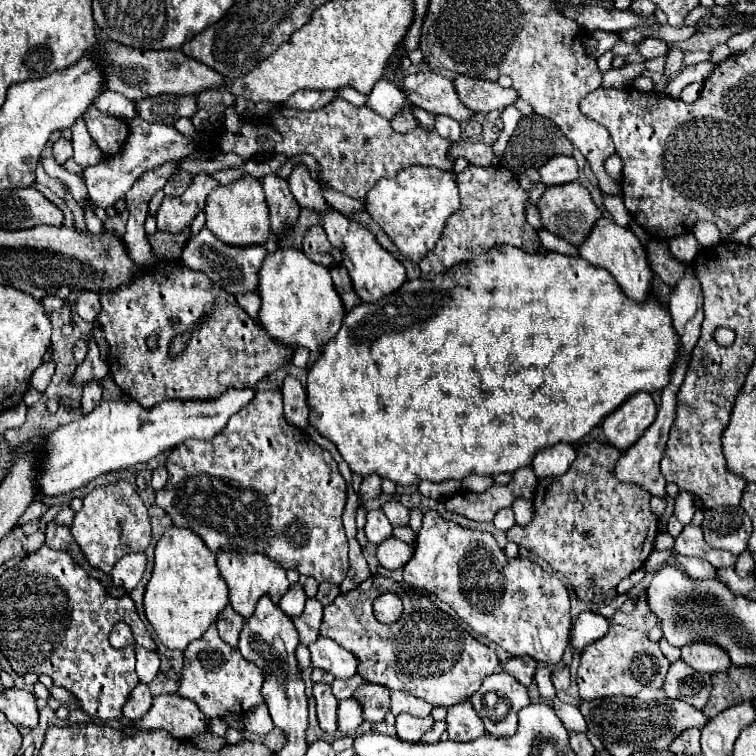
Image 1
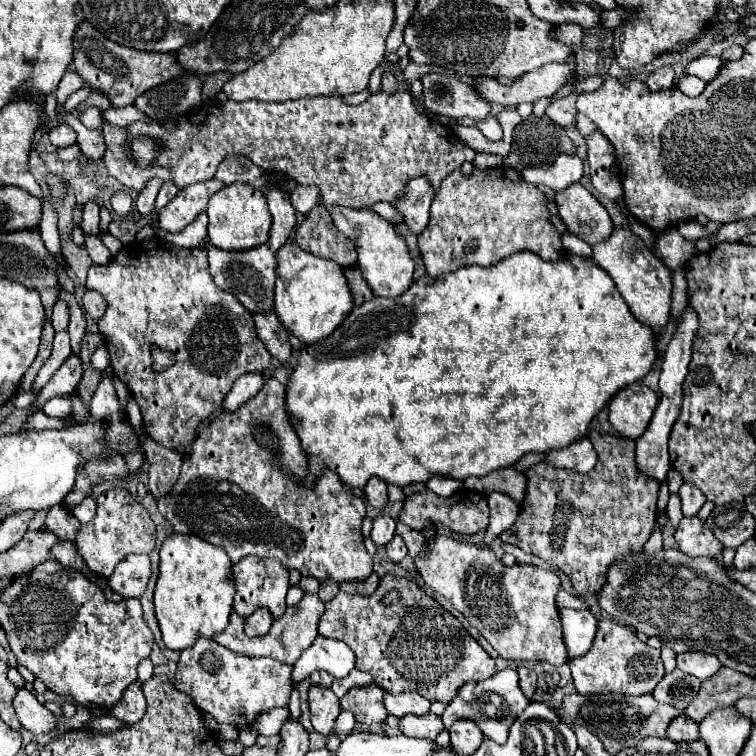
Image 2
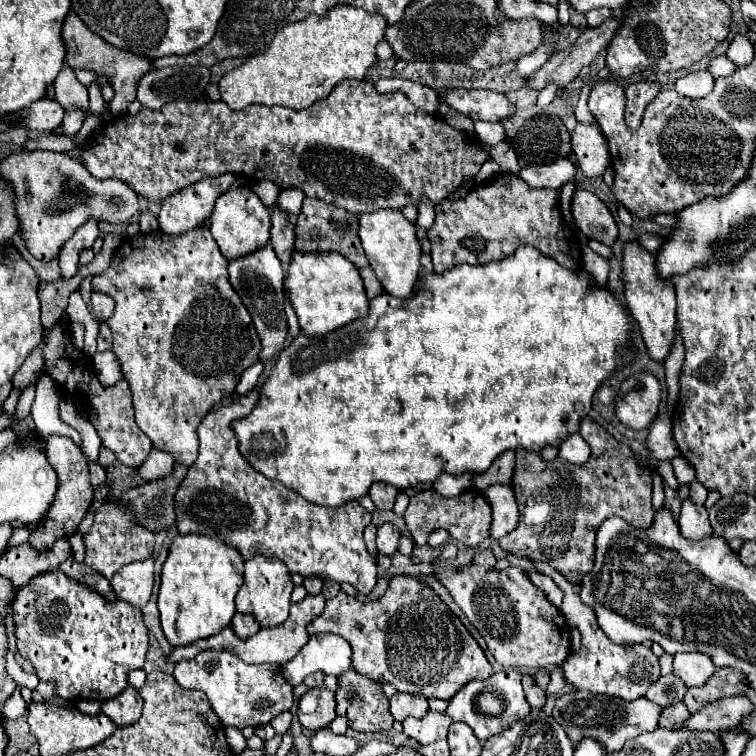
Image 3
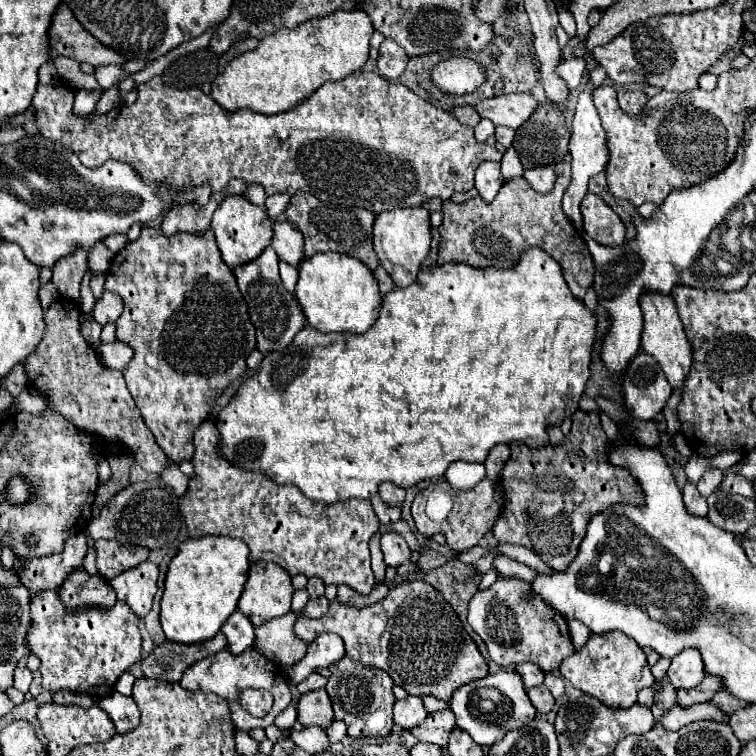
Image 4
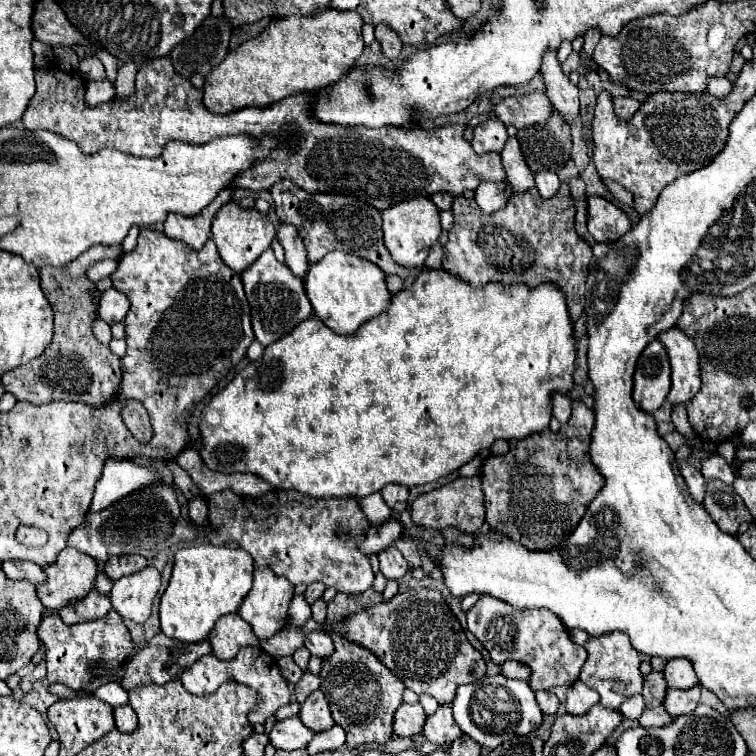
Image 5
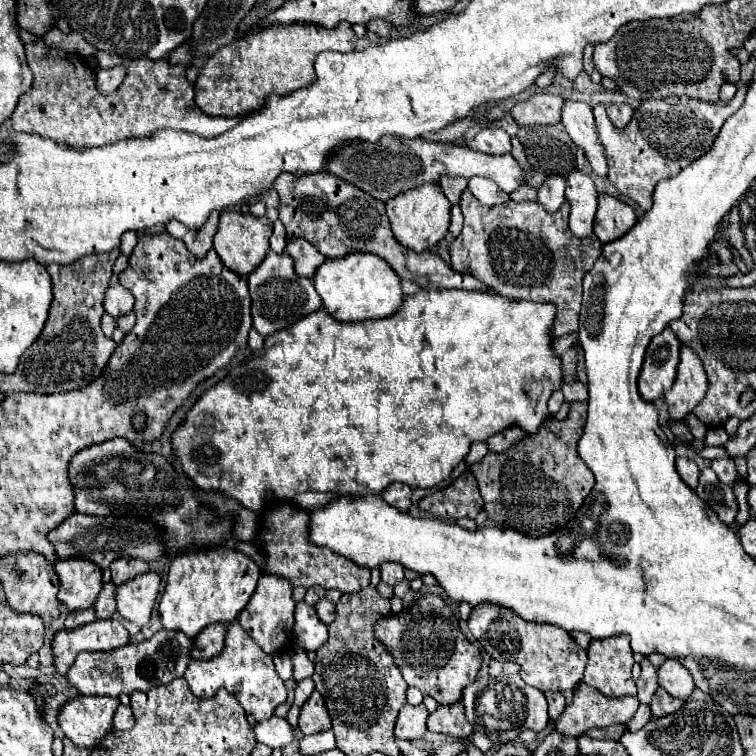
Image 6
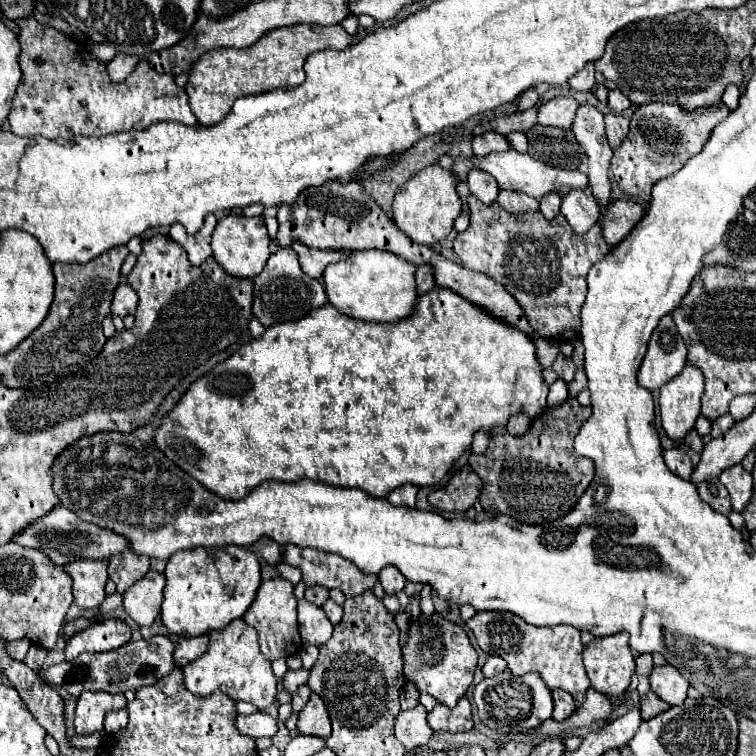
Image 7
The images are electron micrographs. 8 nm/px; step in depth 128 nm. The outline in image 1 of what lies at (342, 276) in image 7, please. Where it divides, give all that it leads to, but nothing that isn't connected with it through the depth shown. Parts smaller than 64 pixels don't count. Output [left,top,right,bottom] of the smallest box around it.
[258,248,344,352]

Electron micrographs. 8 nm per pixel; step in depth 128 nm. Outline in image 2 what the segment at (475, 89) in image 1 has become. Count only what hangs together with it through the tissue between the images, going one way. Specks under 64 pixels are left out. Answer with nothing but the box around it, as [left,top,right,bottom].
[474,54,576,106]

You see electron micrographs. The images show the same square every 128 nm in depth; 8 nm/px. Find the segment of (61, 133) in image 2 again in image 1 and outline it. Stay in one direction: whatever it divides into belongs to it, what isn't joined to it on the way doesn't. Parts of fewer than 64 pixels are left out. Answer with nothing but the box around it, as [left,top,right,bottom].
[54,138,72,164]

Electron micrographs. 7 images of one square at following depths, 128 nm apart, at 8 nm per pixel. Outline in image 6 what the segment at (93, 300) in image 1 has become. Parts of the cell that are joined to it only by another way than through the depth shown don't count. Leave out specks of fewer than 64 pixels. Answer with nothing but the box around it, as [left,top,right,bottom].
[104,284,134,318]

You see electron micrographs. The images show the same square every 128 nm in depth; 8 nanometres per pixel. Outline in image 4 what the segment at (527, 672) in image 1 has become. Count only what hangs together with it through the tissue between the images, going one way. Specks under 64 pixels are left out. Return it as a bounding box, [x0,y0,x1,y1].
[526,686,554,714]

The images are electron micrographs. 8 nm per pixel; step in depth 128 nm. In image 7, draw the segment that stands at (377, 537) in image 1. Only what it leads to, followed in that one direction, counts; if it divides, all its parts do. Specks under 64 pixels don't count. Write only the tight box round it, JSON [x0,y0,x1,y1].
[378,566,406,594]

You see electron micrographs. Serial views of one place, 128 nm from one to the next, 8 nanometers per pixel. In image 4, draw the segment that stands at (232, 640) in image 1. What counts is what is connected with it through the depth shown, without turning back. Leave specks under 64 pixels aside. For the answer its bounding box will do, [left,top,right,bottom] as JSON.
[140,596,330,682]

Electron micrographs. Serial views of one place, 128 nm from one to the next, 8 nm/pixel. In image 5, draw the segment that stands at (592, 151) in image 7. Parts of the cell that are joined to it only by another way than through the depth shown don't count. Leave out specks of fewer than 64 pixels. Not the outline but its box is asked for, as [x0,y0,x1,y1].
[542,52,580,124]

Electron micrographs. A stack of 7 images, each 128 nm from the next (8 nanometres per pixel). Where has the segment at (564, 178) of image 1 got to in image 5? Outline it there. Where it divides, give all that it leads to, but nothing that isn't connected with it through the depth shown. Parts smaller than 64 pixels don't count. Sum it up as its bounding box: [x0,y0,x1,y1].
[536,170,560,200]

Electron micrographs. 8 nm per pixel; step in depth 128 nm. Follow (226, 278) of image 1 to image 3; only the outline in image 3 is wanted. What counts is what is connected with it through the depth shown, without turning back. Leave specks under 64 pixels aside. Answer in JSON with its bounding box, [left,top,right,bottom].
[228,244,288,362]

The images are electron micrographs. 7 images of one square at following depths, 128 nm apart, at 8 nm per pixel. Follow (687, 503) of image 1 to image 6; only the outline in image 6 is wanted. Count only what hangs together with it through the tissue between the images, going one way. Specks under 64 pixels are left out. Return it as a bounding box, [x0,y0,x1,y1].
[710,458,744,486]

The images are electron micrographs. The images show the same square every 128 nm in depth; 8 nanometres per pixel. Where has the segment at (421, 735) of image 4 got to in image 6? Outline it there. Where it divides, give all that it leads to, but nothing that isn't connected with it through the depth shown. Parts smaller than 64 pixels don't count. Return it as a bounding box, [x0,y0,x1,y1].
[427,702,472,738]

